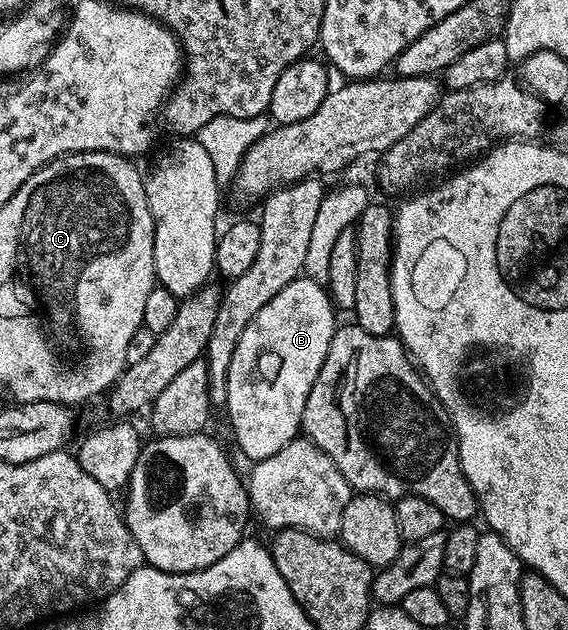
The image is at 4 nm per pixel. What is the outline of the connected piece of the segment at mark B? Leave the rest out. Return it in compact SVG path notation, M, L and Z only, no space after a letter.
M303 275L288 283L272 303L264 303L252 323L244 327L244 335L240 335L240 343L236 343L236 355L232 355L232 367L228 367L228 399L224 410L225 416L230 416L237 452L248 455L254 462L263 461L299 436L304 403L308 403L312 383L316 383L316 375L320 375L320 367L332 343L336 328L334 316L336 310L329 292L319 282Z

